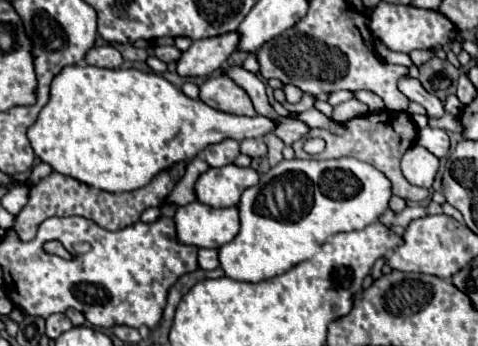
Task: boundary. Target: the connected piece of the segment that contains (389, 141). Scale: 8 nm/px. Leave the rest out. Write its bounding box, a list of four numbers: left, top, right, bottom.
[291,109,429,203]

